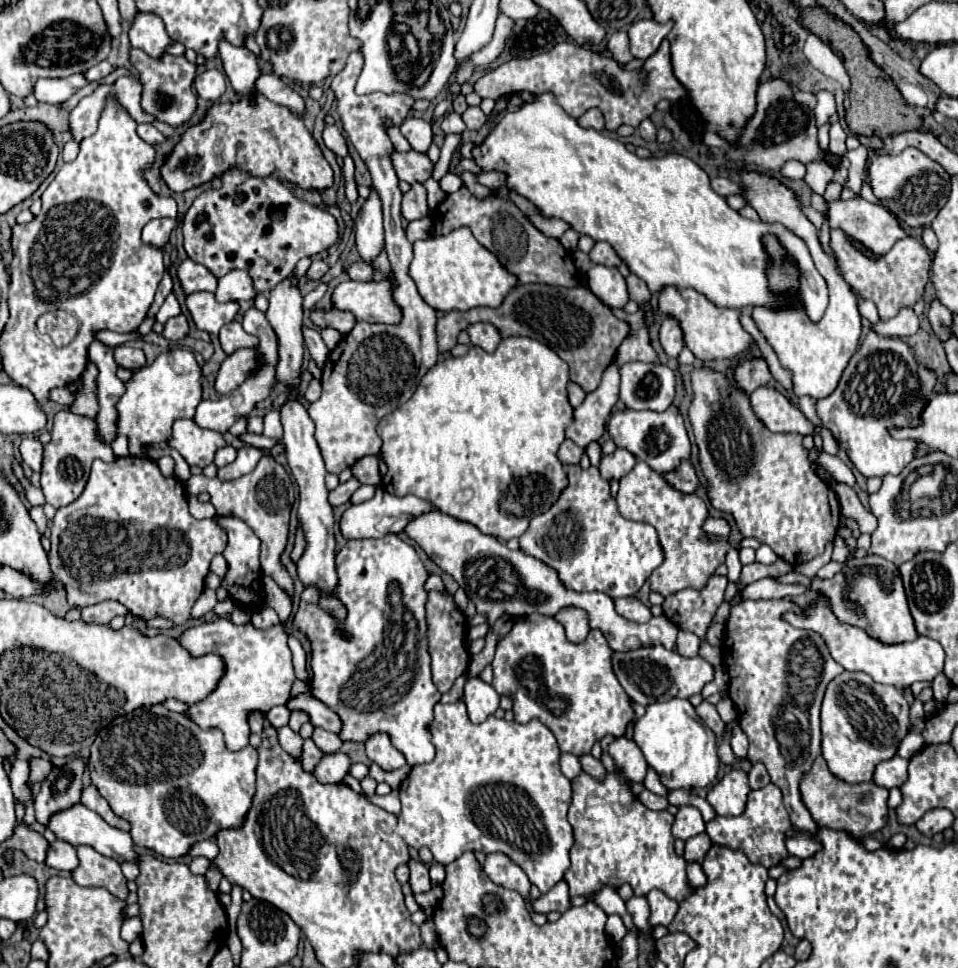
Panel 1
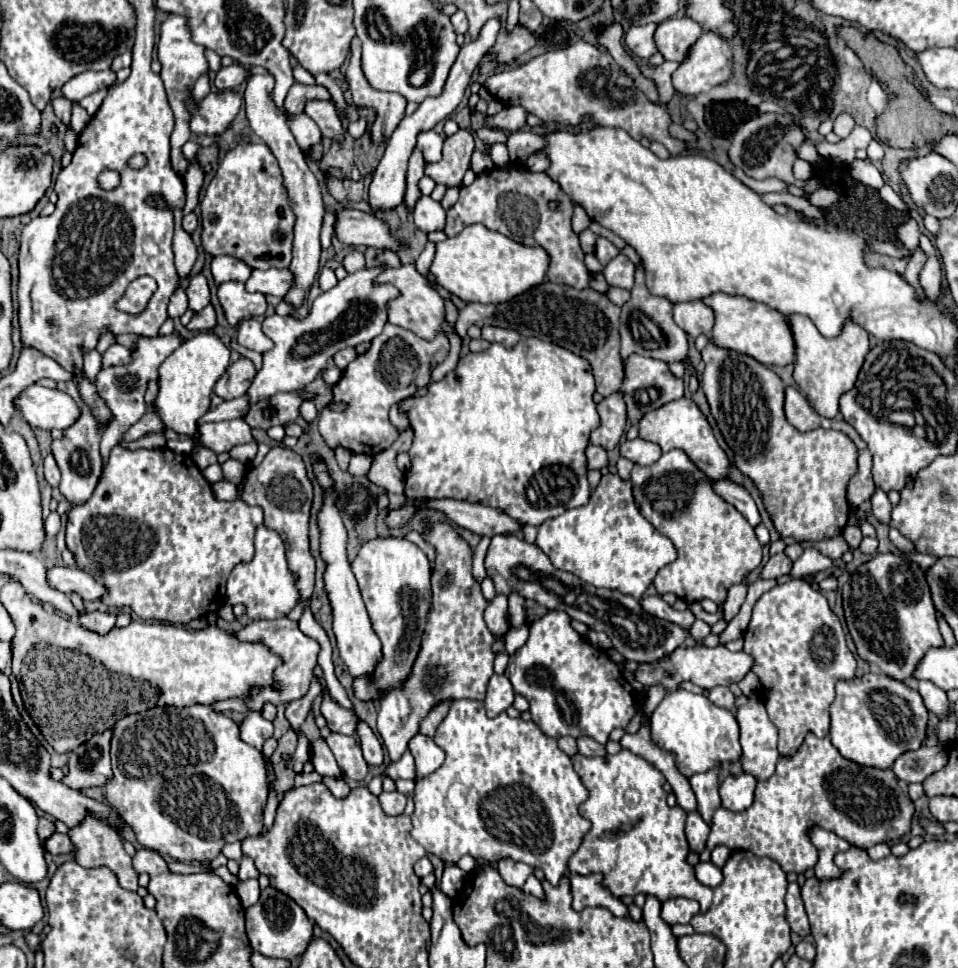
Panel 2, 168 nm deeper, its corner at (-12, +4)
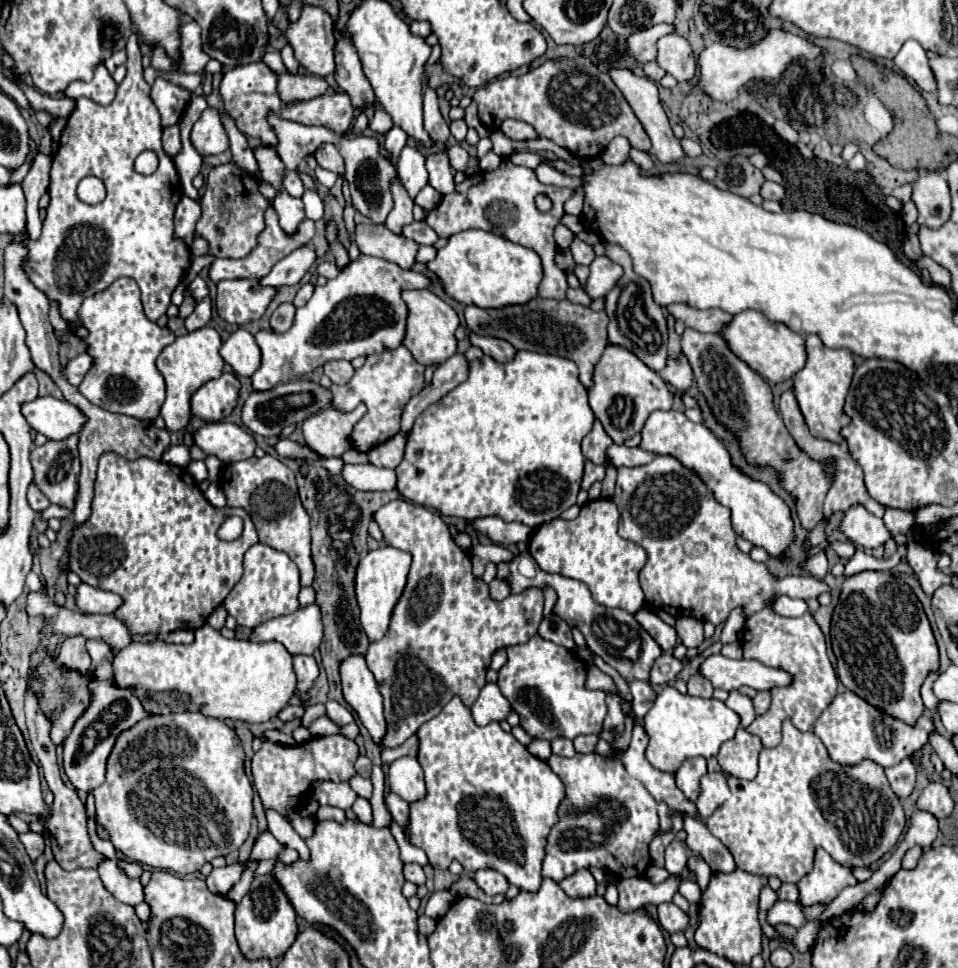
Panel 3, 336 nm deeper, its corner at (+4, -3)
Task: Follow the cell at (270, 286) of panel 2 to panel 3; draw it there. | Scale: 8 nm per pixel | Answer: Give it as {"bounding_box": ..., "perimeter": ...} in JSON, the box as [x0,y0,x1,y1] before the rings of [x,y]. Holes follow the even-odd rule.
{"bounding_box":[256,247,316,287],"perimeter":[[[300,247],[292,251],[288,257],[278,261],[272,271],[260,279],[256,287],[286,287],[286,285],[296,285],[304,273],[312,267],[316,261],[316,255],[308,247]]]}

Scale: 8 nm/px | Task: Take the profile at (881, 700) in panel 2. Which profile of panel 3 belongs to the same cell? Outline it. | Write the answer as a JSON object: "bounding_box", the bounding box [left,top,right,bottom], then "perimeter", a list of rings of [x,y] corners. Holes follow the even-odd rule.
{"bounding_box":[814,691,934,767],"perimeter":[[[854,691],[836,695],[836,699],[822,711],[822,715],[814,723],[814,733],[826,745],[830,759],[840,765],[856,765],[864,759],[870,759],[882,767],[892,767],[920,749],[928,741],[932,729],[934,723],[928,713],[920,715],[916,725],[908,727],[908,723],[900,723],[900,719],[892,719],[892,715],[884,715],[884,711],[872,707]]]}

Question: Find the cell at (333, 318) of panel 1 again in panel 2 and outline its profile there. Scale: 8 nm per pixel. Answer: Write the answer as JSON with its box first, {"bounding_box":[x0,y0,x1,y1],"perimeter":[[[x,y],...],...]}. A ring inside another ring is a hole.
{"bounding_box":[248,266,400,404],"perimeter":[[[366,266],[348,274],[332,290],[320,294],[306,318],[282,318],[278,314],[266,316],[262,322],[264,334],[274,342],[274,348],[264,354],[264,364],[254,378],[248,394],[252,404],[276,392],[292,392],[306,388],[324,368],[326,362],[342,348],[356,348],[362,342],[372,342],[388,322],[388,302],[398,298],[400,292],[392,284],[374,284],[384,266]]]}

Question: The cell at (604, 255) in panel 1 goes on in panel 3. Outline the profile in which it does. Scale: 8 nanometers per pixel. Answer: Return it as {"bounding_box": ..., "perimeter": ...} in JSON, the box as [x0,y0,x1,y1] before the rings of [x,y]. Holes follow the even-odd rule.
{"bounding_box":[570,237,596,267],"perimeter":[[[574,237],[574,243],[572,243],[570,251],[572,251],[572,255],[574,255],[576,265],[586,265],[586,267],[588,267],[588,265],[592,263],[592,259],[596,259],[594,249],[592,249],[590,245],[586,245],[584,241],[580,241],[578,237]]]}

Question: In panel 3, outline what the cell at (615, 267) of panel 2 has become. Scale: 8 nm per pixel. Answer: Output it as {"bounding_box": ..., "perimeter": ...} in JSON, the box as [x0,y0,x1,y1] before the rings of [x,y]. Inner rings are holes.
{"bounding_box":[586,257,622,299],"perimeter":[[[596,257],[590,265],[590,277],[586,283],[586,291],[592,299],[606,297],[620,277],[622,277],[620,265],[612,263],[608,257]]]}

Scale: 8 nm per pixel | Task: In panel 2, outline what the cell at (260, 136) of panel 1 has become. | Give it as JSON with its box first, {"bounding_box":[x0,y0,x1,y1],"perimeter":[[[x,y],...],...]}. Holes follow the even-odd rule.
{"bounding_box":[286,84,330,114],"perimeter":[[[294,84],[288,92],[288,100],[286,100],[286,108],[290,114],[296,114],[296,112],[302,112],[306,102],[308,100],[330,100],[330,92],[320,86],[320,84],[314,84],[314,86],[304,86],[304,84]]]}

